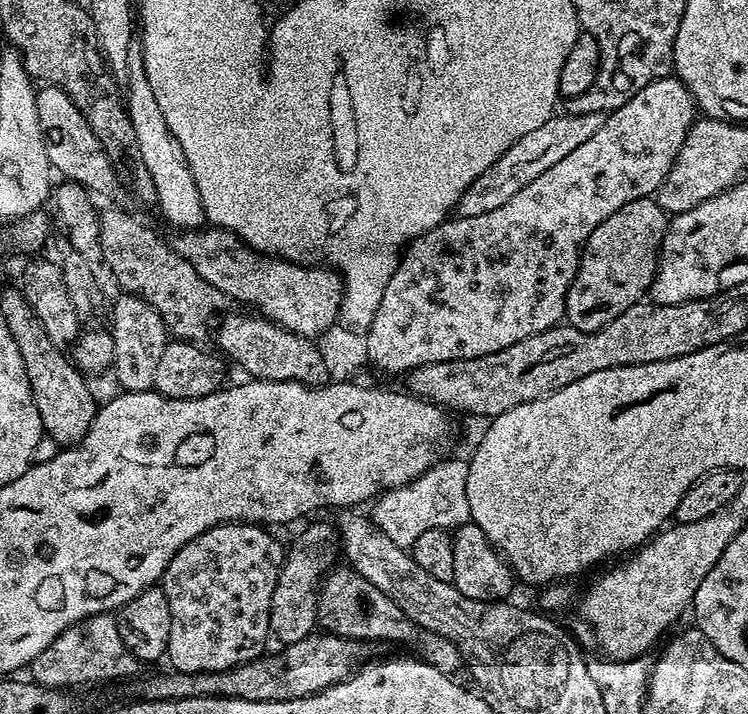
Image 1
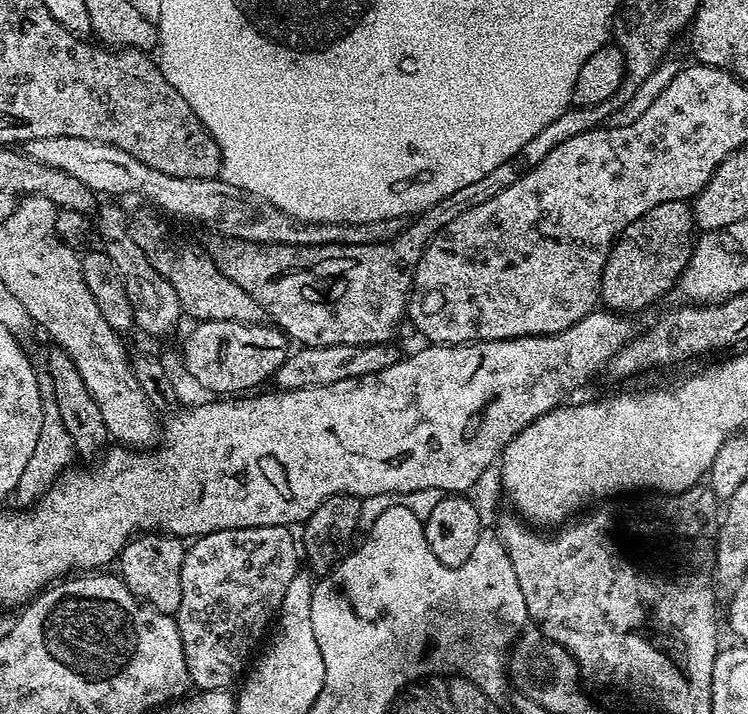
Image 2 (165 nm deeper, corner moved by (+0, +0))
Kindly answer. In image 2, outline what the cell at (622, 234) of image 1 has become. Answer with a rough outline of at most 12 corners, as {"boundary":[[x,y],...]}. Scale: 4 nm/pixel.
{"boundary":[[654,206],[612,245],[600,300],[640,312],[680,283],[692,209]]}

